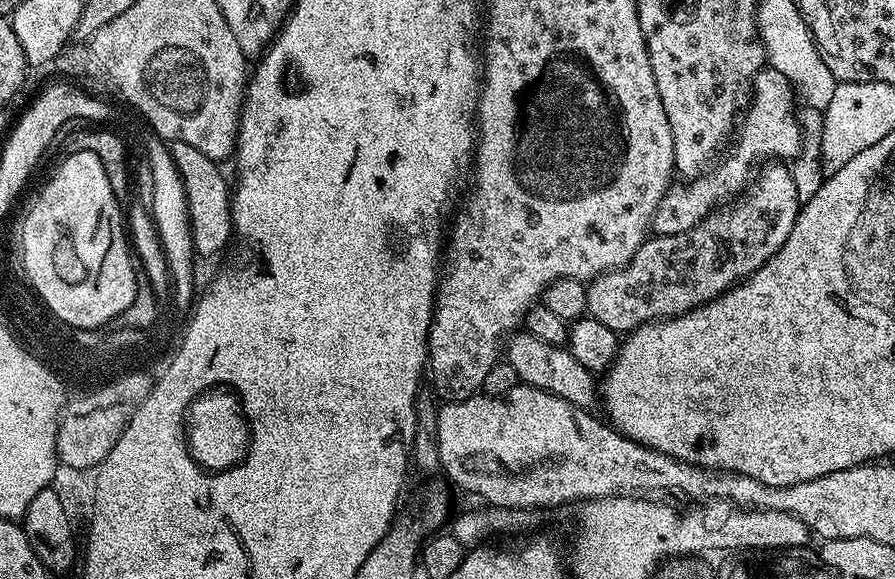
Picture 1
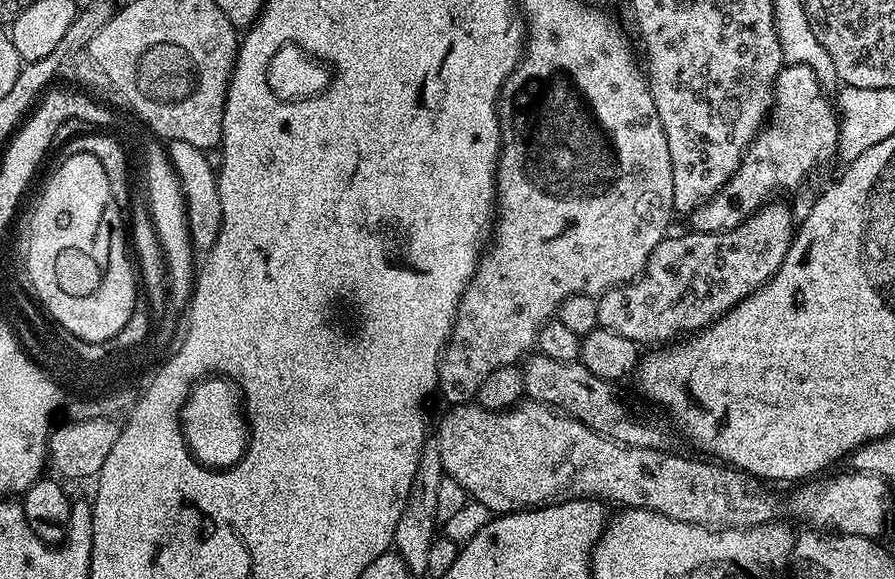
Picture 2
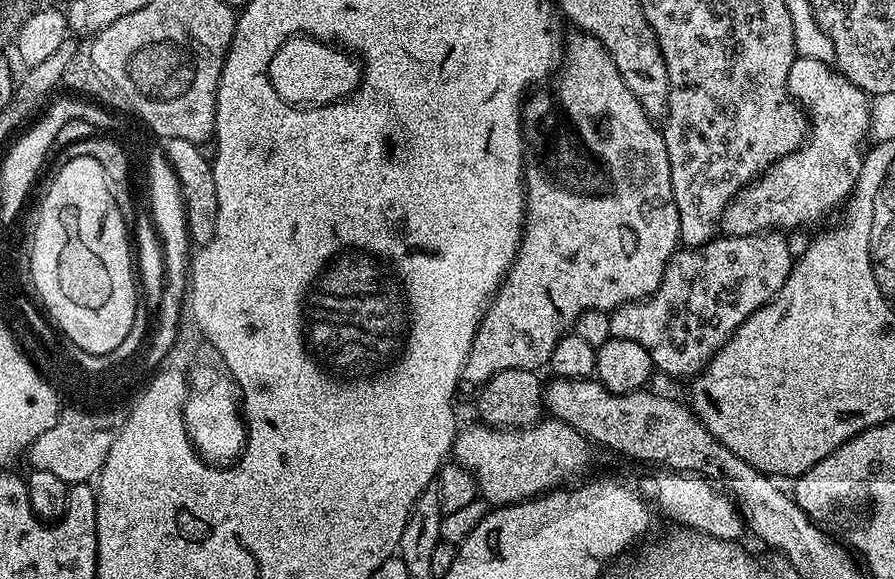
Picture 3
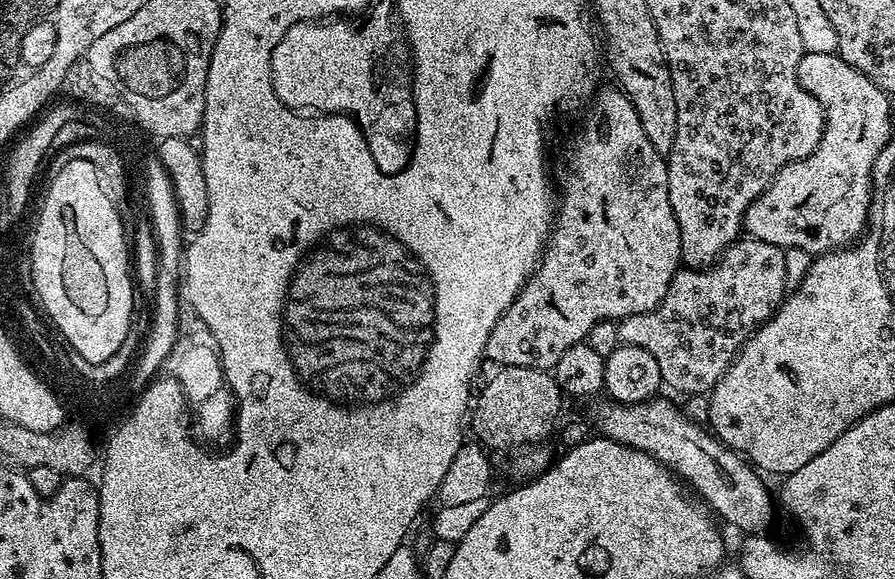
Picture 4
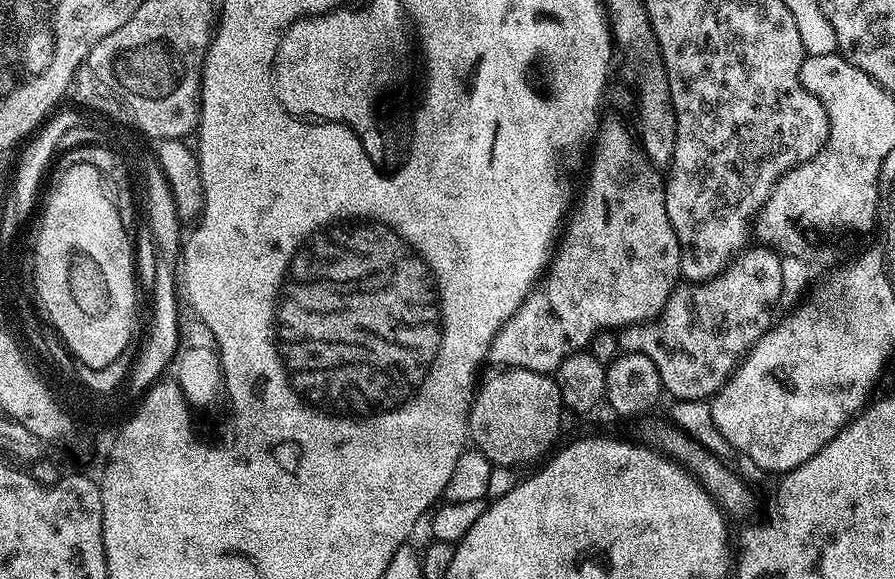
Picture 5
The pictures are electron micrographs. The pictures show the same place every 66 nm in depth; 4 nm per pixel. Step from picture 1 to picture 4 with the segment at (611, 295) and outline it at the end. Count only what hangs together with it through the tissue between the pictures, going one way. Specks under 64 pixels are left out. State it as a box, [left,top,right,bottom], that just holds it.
[617,238,788,396]

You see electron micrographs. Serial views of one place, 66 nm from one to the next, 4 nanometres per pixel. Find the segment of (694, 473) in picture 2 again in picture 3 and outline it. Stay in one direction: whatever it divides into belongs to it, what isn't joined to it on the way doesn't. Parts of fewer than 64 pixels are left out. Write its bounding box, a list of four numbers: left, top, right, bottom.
[452,418,746,542]

